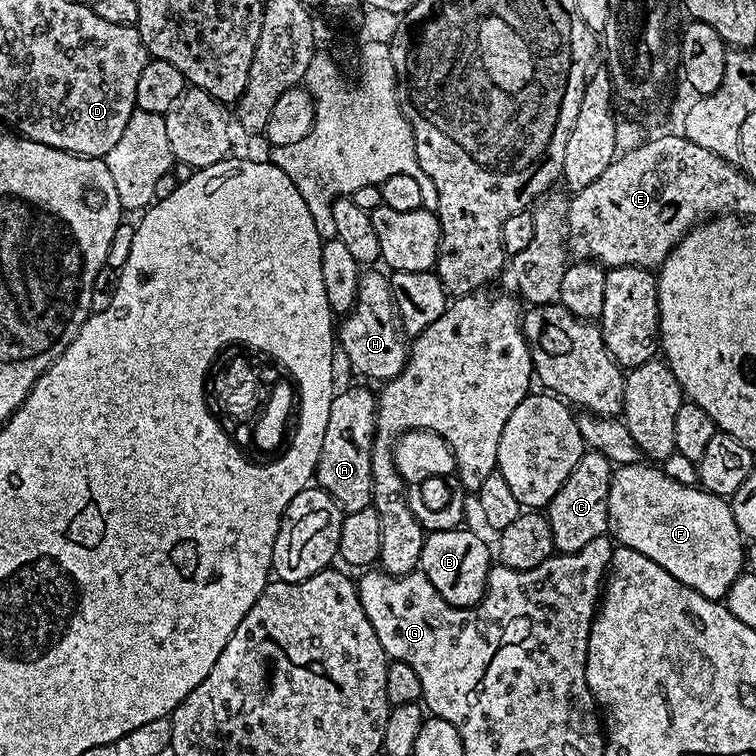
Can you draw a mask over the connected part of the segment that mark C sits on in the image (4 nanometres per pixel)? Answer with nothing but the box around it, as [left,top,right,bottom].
[546,450,614,554]

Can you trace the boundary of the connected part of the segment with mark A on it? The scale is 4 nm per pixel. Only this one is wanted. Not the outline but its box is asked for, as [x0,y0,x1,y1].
[315,388,378,514]

